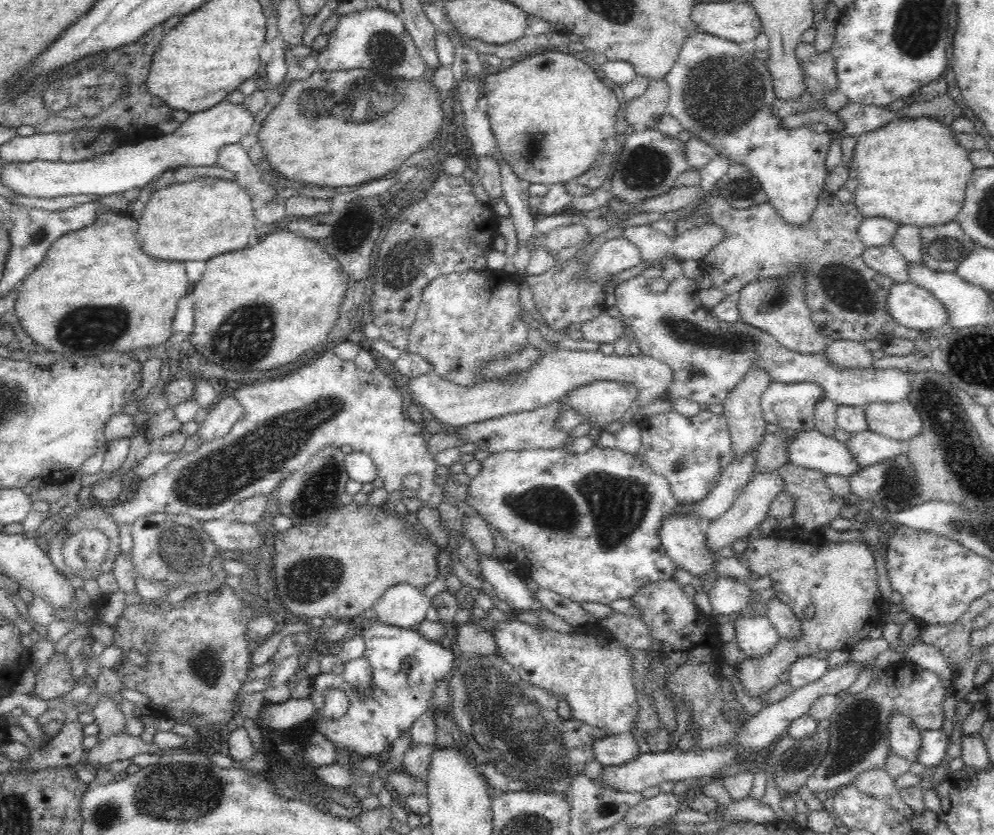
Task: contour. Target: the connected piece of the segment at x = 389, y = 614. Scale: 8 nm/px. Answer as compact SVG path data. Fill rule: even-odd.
M399 583L378 598L373 610L379 622L411 629L425 619L429 606L429 598L422 590L409 583Z

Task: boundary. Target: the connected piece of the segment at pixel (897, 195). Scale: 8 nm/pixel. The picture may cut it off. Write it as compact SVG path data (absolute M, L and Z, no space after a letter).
M922 116L894 119L876 130L858 135L852 152L857 172L857 186L852 201L864 216L882 216L896 224L934 227L954 221L966 194L966 184L975 169L967 151L956 139L949 125Z

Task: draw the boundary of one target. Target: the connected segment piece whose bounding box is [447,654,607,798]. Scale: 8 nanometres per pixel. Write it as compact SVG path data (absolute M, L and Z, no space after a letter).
M457 654L450 670L448 715L456 722L464 735L465 751L474 762L477 772L494 792L544 791L554 792L570 798L570 782L582 771L588 760L594 760L592 742L604 738L606 729L592 727L571 719L562 719L556 713L557 700L552 693L534 687L521 679L500 655L464 658Z

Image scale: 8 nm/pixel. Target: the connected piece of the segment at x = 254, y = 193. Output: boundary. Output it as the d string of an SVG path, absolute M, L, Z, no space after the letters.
M240 143L224 144L218 154L217 165L235 174L237 183L247 190L255 207L264 204L264 202L270 202L272 198L276 198L276 190L264 183L258 166L252 163L252 160L246 154L246 150Z

